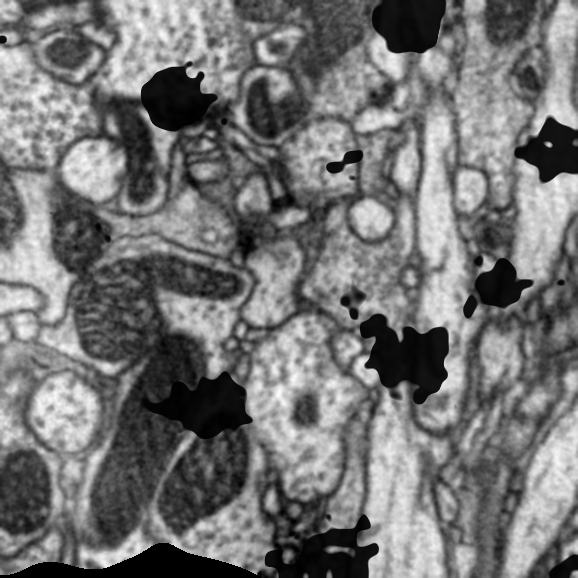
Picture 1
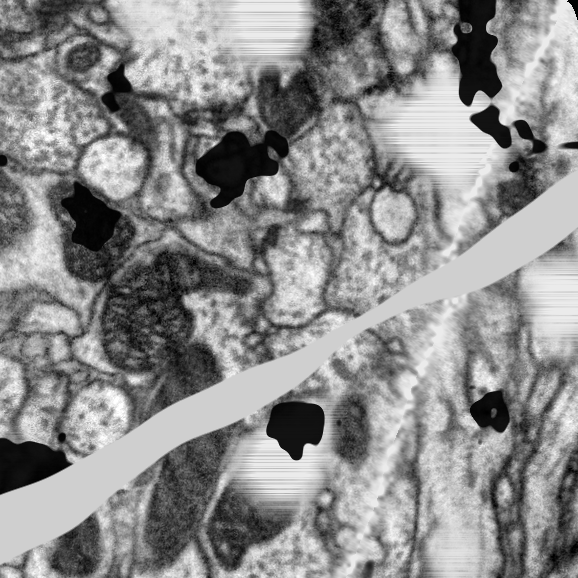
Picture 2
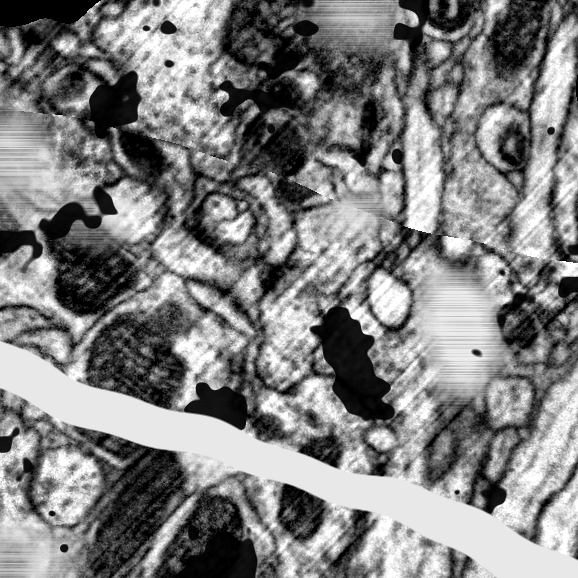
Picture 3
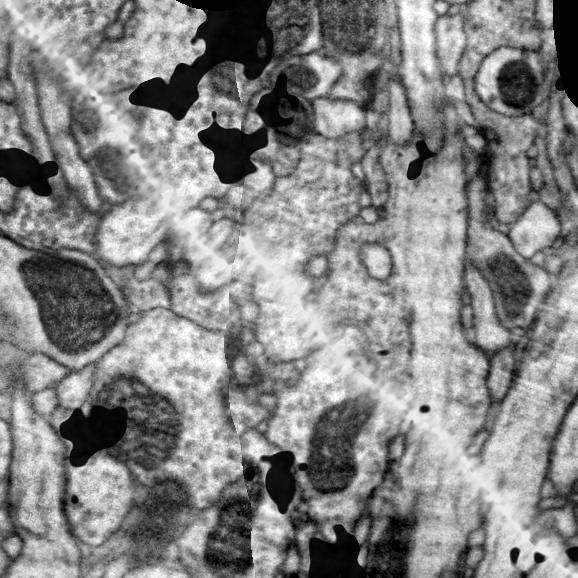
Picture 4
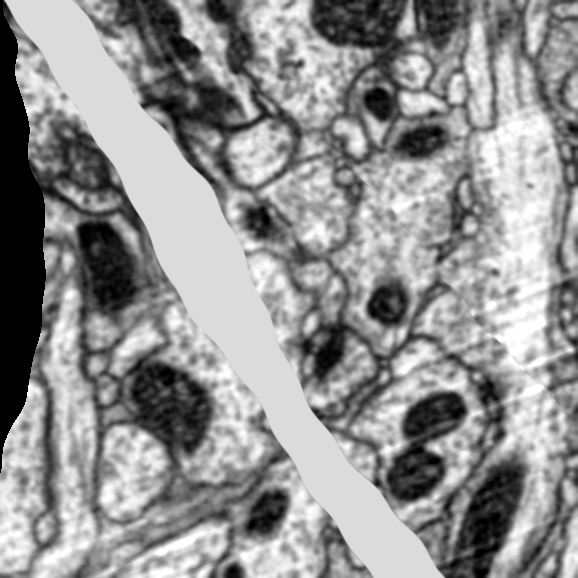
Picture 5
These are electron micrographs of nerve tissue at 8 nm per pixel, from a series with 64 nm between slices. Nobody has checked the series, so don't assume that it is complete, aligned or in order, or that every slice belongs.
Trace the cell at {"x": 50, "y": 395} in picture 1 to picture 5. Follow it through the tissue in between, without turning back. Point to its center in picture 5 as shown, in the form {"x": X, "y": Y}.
{"x": 135, "y": 469}

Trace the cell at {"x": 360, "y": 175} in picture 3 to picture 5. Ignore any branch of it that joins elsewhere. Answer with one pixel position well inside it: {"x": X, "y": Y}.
{"x": 412, "y": 104}

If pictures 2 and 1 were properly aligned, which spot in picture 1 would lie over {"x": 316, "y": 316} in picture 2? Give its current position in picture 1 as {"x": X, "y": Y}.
{"x": 290, "y": 317}

